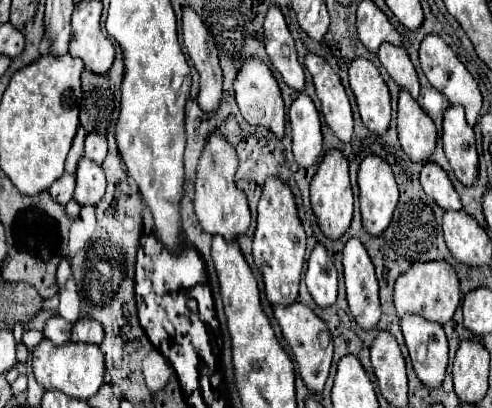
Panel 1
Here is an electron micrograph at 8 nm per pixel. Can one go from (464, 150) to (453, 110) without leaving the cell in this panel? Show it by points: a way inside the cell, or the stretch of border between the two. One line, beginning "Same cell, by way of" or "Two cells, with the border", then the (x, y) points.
Same cell, by way of (458, 131)

